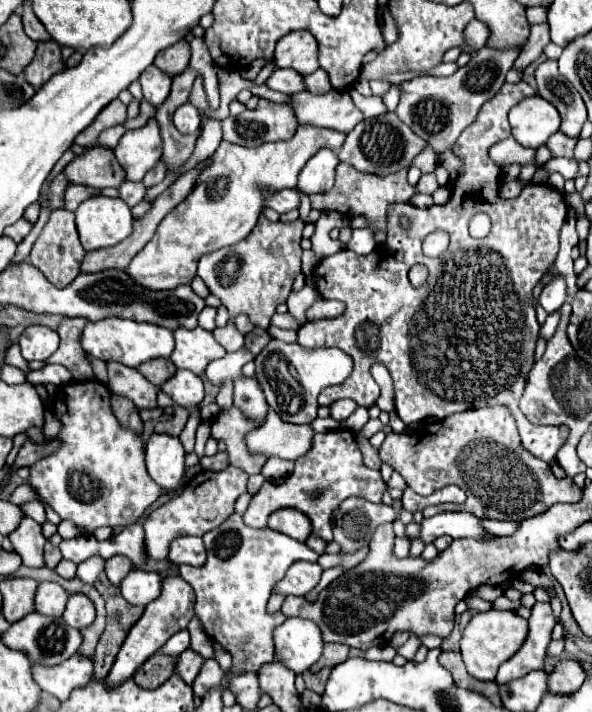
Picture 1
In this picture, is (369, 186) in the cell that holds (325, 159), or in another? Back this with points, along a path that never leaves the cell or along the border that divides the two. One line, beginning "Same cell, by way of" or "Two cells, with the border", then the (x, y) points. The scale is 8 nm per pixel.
Two cells, with the border (309, 195), (327, 192), (331, 190), (331, 187), (334, 187), (335, 169), (340, 162)

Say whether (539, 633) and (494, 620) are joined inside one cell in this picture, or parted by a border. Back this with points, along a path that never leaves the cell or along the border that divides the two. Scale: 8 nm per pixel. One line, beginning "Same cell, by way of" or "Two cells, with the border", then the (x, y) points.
Two cells, with the border (495, 681), (500, 666), (506, 660), (513, 658), (514, 654), (517, 654), (522, 649), (524, 642), (526, 642), (529, 632), (528, 621)

